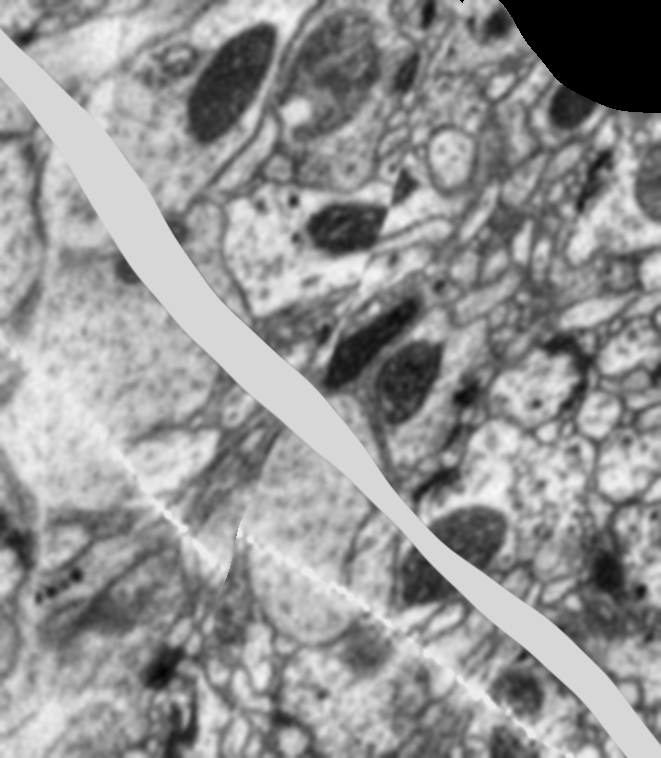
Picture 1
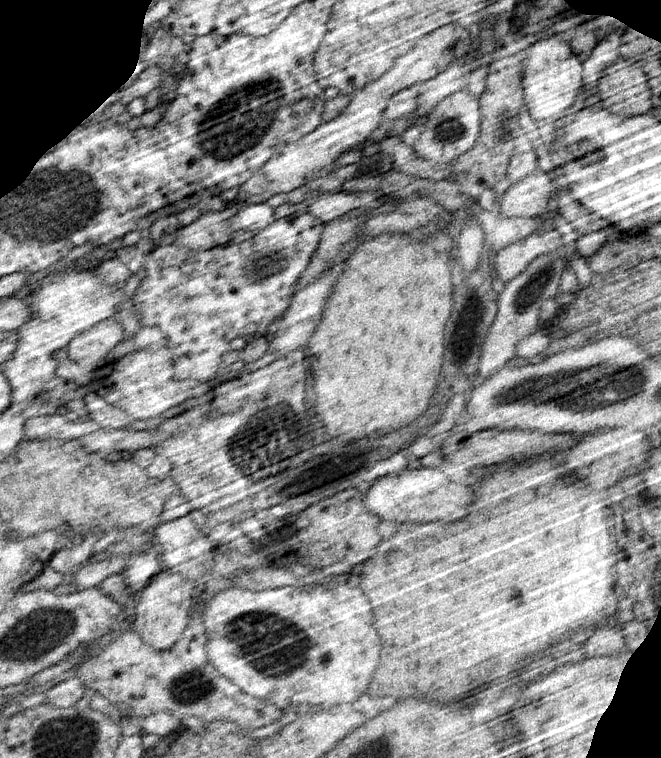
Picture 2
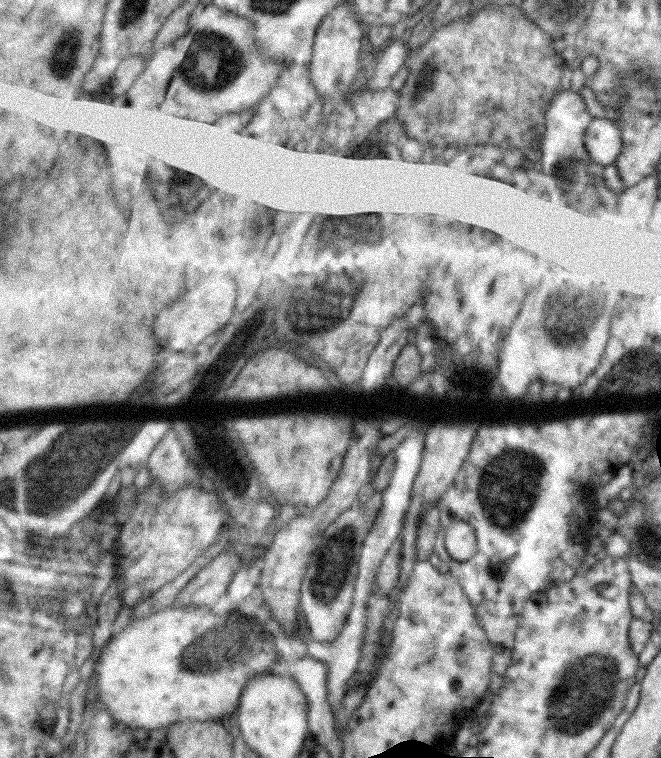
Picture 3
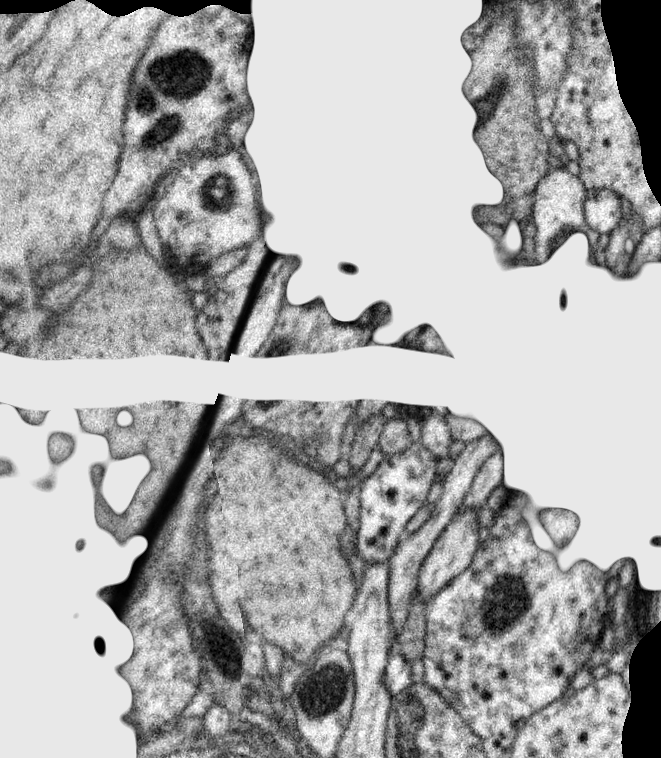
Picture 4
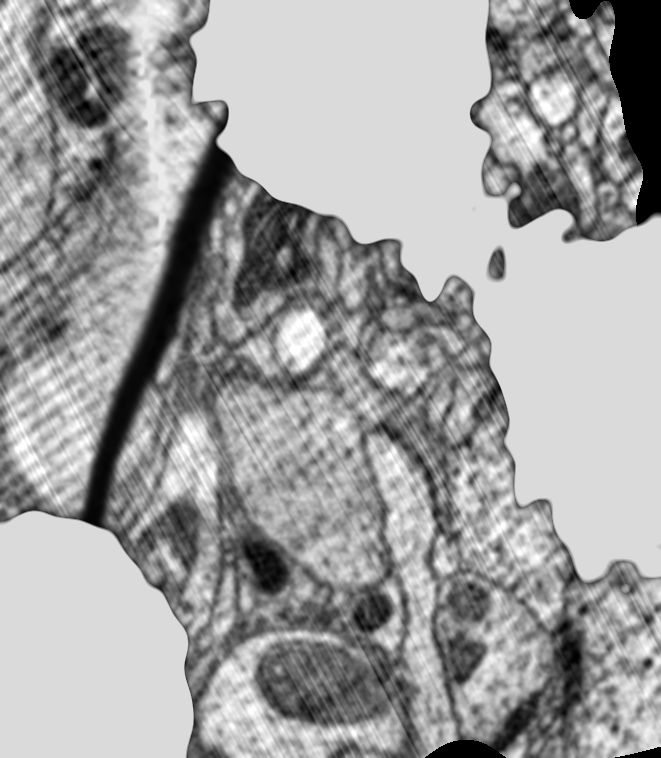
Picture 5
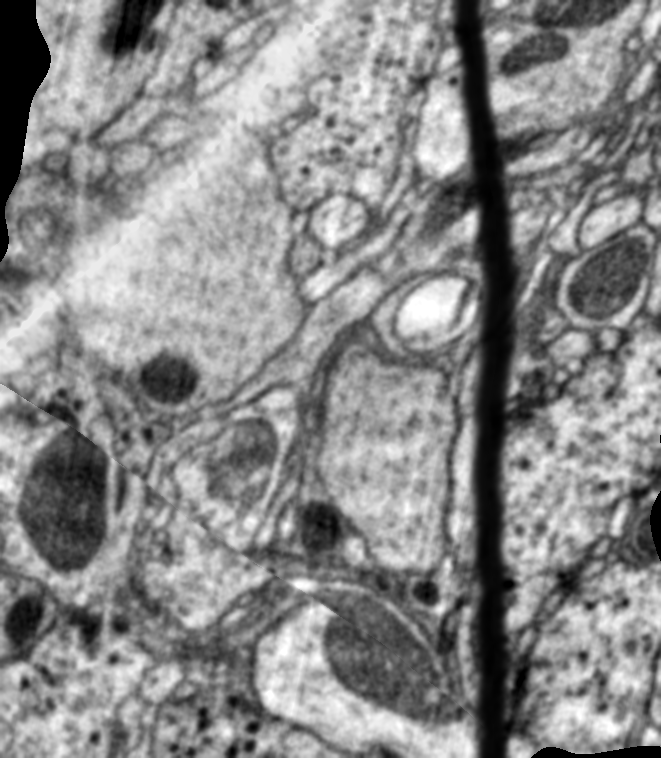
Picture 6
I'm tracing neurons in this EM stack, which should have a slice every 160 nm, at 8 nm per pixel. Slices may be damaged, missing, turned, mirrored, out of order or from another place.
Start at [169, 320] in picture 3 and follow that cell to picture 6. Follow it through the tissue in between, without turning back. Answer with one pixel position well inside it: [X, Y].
[339, 220]

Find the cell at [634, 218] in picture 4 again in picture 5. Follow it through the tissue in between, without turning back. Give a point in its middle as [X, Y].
[580, 168]

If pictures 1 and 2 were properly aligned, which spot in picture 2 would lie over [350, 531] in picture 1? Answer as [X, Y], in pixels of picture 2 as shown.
[333, 329]

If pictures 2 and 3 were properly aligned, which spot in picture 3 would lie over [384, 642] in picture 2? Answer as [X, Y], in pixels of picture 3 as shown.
[103, 197]

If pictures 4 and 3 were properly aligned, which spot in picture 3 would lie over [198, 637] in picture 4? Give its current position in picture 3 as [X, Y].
[216, 480]

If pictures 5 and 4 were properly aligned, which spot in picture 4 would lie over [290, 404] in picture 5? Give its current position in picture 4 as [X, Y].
[292, 495]

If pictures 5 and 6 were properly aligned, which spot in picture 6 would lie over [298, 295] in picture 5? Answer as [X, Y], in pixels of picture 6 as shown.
[450, 274]

